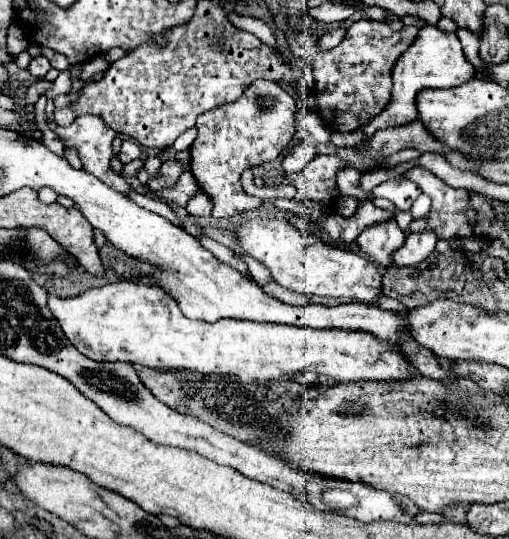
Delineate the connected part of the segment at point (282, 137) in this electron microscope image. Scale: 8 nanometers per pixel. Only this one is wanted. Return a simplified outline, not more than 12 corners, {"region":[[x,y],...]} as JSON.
{"region":[[258,81],[198,117],[190,171],[212,217],[258,211],[240,175],[290,145],[294,99]]}

